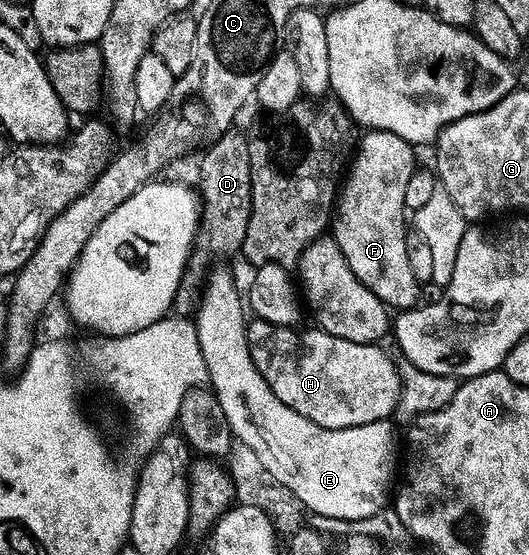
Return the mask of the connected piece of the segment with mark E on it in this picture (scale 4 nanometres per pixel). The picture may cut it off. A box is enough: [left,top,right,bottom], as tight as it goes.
[194,270,396,523]

